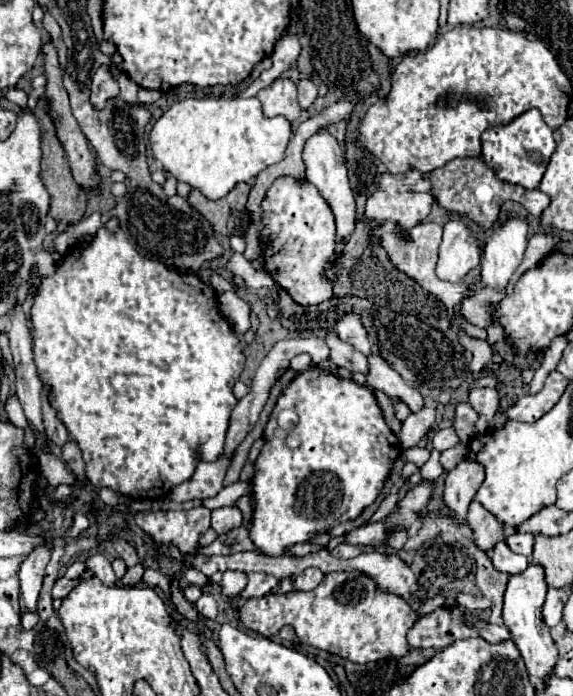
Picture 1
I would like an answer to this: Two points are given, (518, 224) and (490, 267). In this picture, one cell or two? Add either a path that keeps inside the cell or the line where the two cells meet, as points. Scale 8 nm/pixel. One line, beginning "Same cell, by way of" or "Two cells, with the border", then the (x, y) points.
Same cell, by way of (491, 258)

